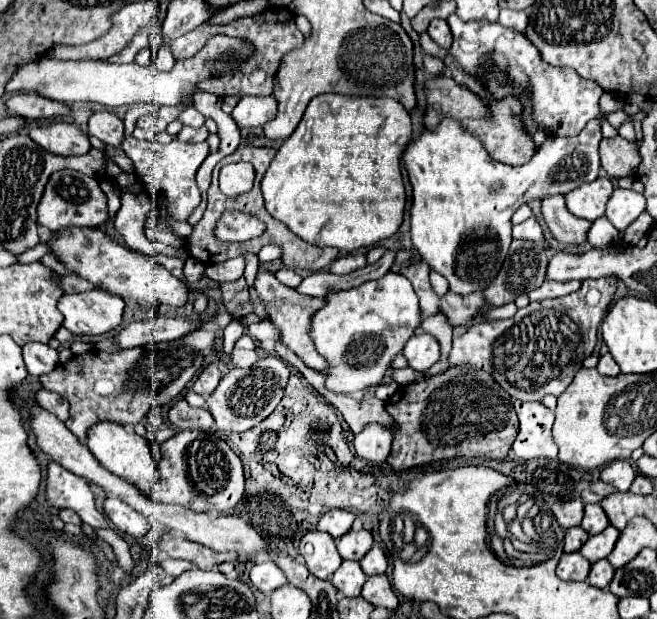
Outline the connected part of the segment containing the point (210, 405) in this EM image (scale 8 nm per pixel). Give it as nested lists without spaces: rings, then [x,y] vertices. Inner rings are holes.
[[[279,357],[259,359],[249,369],[235,367],[219,381],[217,389],[207,399],[205,407],[211,411],[215,419],[215,427],[219,431],[247,431],[275,411],[275,407],[283,397],[287,379],[289,379],[289,367]]]

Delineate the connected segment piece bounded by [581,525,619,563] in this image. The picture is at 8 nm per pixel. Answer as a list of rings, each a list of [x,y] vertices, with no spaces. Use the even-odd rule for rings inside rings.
[[[609,525],[599,535],[587,539],[587,543],[581,547],[581,555],[591,563],[595,563],[599,559],[605,559],[613,551],[613,547],[617,543],[617,537],[619,537],[619,531],[613,525]]]

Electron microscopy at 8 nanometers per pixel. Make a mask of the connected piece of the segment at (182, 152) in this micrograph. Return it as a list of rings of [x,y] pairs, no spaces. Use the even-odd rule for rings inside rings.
[[[173,139],[167,145],[157,145],[155,159],[151,165],[151,173],[161,175],[163,189],[169,197],[169,213],[175,219],[187,219],[191,215],[191,211],[195,209],[195,205],[199,205],[201,193],[199,193],[199,187],[195,183],[195,173],[207,155],[209,155],[209,143],[207,141],[195,145],[195,143],[183,143],[179,139]]]

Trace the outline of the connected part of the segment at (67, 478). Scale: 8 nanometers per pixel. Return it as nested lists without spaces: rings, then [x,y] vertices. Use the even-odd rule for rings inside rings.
[[[49,463],[49,477],[47,477],[47,499],[53,507],[69,507],[79,513],[83,523],[91,525],[93,529],[107,529],[109,523],[101,511],[95,509],[95,499],[89,489],[89,483],[83,477],[65,471],[57,463]]]

